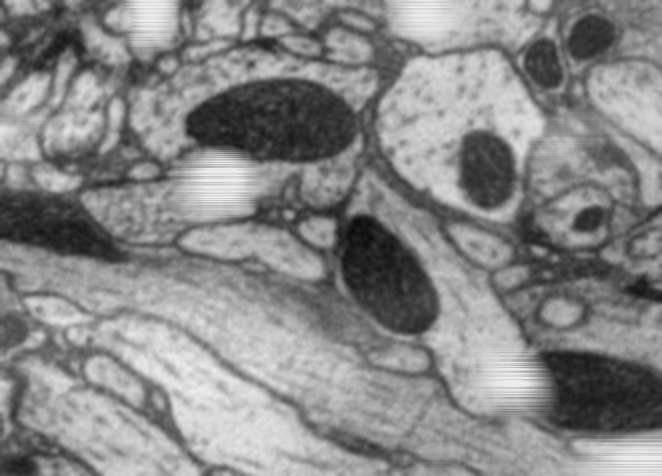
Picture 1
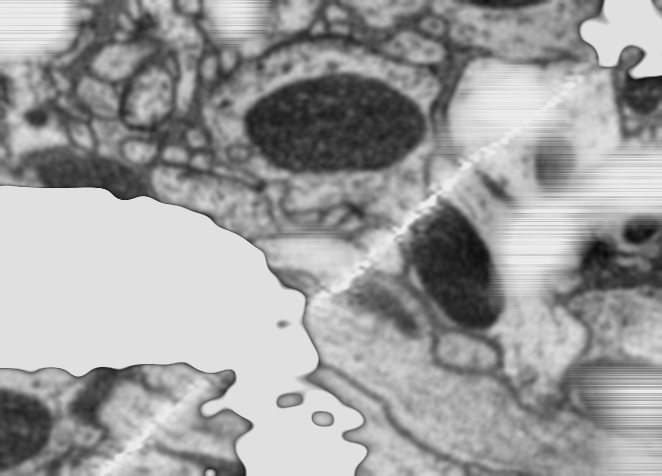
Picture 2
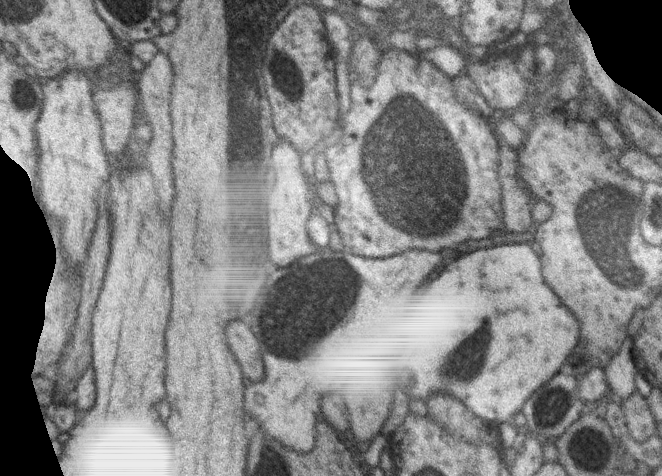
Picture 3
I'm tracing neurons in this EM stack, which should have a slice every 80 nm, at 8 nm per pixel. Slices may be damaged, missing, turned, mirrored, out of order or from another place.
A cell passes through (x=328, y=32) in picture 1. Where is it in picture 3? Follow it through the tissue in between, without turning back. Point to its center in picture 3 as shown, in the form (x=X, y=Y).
(x=517, y=219)

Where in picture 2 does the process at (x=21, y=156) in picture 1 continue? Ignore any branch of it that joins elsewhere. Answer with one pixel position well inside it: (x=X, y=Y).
(x=98, y=98)

